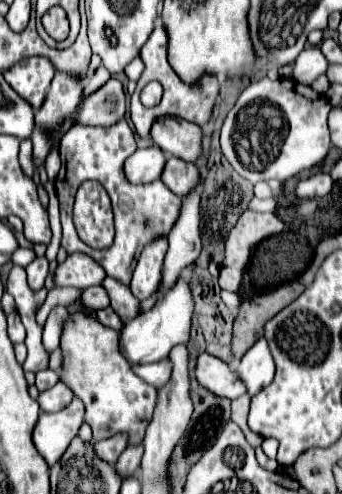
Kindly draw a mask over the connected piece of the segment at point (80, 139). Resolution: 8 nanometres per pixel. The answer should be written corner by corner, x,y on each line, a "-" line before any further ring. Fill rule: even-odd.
119,120
117,124
109,128
85,126
85,124
71,126
71,130
61,138
61,146
59,146
61,170
59,170
59,176
55,178
55,188
57,188
57,196
61,204
61,224
63,224
61,246
67,250
67,254
83,252
91,256
93,260
97,260
97,264
101,264
101,268
105,268
107,276
113,276
123,284
129,284
133,264
137,256
141,254
141,250
145,248
145,244
157,236
169,234
181,206
181,200
173,192
169,192
169,188
165,188
163,182
151,182
151,184
141,184
141,186
127,182
123,174
123,162
135,150
137,150
135,136
125,120
-
87,180
101,182
103,188
109,192
115,220
115,240
113,246
107,250
93,250
87,244
83,244
71,220
77,188

